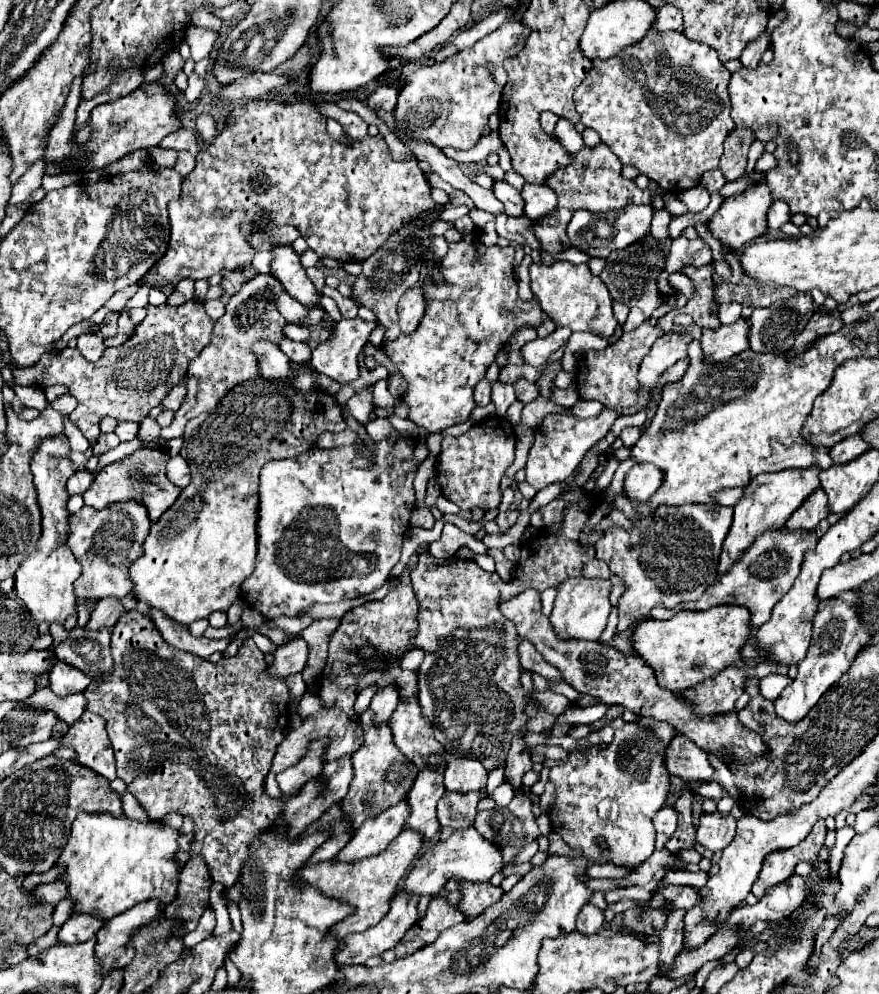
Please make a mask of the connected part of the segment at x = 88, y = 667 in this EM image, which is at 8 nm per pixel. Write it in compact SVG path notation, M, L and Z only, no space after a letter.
M86 627L70 629L70 637L56 645L56 657L82 671L88 671L94 681L112 669L110 627L88 631Z

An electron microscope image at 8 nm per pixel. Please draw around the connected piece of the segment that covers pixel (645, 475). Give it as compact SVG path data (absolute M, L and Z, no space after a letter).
M636 463L624 477L624 493L634 503L644 503L658 491L664 471L652 463Z

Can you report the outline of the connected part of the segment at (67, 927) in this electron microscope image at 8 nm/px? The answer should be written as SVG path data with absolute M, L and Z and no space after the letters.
M76 913L72 915L60 929L58 933L58 941L66 943L66 945L74 945L74 943L84 943L86 939L90 939L92 935L96 935L96 931L106 923L104 917L100 917L98 913Z

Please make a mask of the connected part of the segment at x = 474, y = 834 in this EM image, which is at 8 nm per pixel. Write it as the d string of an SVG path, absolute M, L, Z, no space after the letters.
M468 827L468 829L454 831L448 841L438 841L432 847L428 847L420 855L416 865L410 869L404 887L406 891L416 893L416 895L436 895L438 891L444 889L446 881L450 879L456 879L456 881L466 879L472 883L484 883L484 881L490 881L490 877L502 869L504 869L502 851L494 843L484 839L474 827Z

